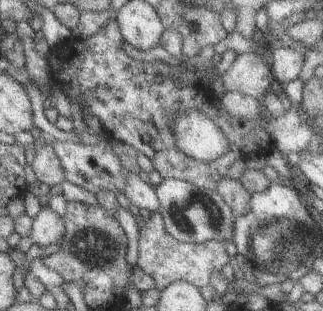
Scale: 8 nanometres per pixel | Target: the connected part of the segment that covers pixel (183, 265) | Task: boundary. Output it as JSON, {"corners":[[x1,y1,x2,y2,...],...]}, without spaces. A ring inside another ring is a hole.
{"corners":[[159,212,142,213,142,226,138,229,137,267,153,282,153,288,162,290,170,283,183,280,196,288,208,285,213,271,221,269,228,261,221,244,192,244,173,239,165,231]]}

